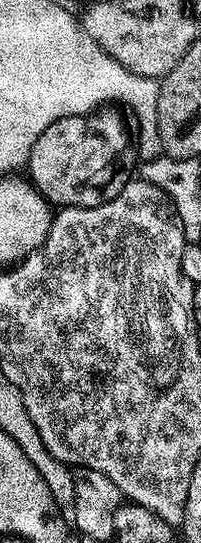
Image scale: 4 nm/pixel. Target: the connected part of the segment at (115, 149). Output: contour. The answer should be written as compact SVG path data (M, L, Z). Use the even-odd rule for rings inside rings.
M104 110L88 115L73 115L52 121L32 145L28 160L28 178L47 203L64 207L95 207L112 201L132 178L136 155L126 146L132 139L126 136L122 123L106 123ZM58 203L58 204L57 204Z

